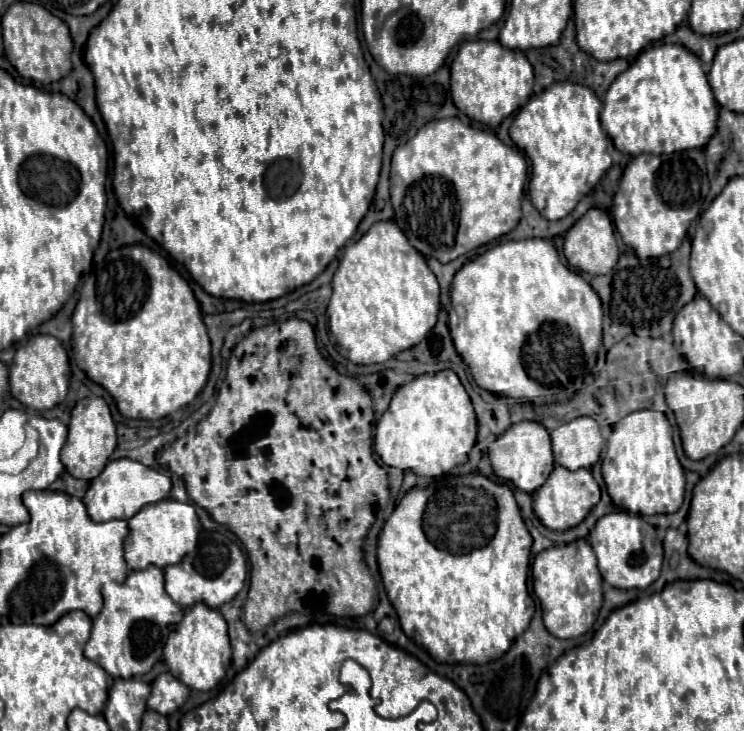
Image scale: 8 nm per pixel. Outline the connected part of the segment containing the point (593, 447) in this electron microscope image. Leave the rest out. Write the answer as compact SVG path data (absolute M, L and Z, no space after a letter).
M592 417L572 419L550 433L554 463L566 469L590 469L604 447L600 427Z

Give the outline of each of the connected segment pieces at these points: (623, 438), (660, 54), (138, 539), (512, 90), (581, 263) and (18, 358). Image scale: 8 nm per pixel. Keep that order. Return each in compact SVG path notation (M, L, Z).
M644 409L620 419L608 437L602 475L606 491L618 509L634 515L676 513L684 501L686 477L674 451L672 427L666 415Z
M656 45L640 51L630 59L630 67L622 71L604 97L604 107L600 113L602 129L610 135L616 149L630 155L640 153L674 153L684 149L704 149L704 145L714 135L718 117L718 105L708 85L708 79L700 67L700 61L682 45Z
M162 499L154 505L142 507L128 521L128 537L124 539L124 559L130 569L146 569L148 565L156 565L160 569L180 563L180 559L196 547L200 521L190 503L180 503L174 499Z
M468 41L460 47L450 65L450 93L454 105L470 119L492 129L530 99L532 85L534 71L526 55L508 49L498 41Z
M588 209L566 233L564 237L564 255L568 259L568 263L576 269L582 269L590 275L606 275L608 271L612 271L612 267L618 261L618 243L616 243L616 235L614 235L614 227L612 221L608 217L608 213L604 209Z
M34 335L22 345L10 365L10 393L34 411L46 411L66 399L70 363L62 343L52 335Z

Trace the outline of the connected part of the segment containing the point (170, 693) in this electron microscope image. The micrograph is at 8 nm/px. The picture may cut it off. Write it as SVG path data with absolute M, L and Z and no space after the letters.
M160 673L152 681L152 695L148 699L148 709L158 711L160 715L170 715L180 709L188 699L190 689L184 687L172 673Z

